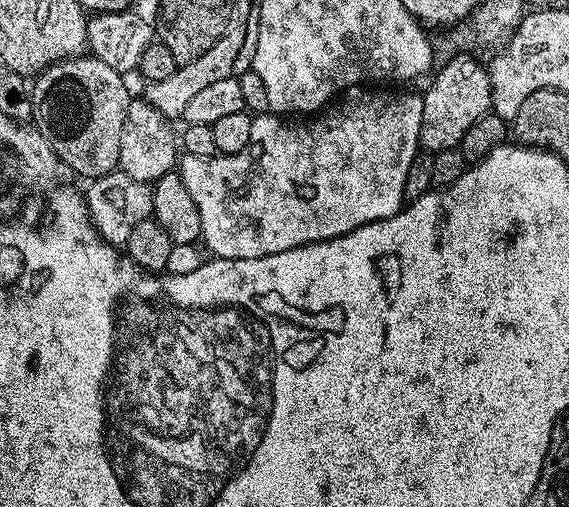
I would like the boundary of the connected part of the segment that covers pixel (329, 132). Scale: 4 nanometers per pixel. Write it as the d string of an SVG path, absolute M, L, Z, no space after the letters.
M351 89L348 96L339 97L333 105L323 109L321 113L309 120L287 120L273 112L259 113L252 124L252 140L240 152L218 154L212 158L183 157L183 162L182 159L180 162L180 173L184 188L188 190L188 196L196 200L196 208L200 212L201 241L206 242L205 249L207 251L210 249L209 253L215 258L231 258L232 260L272 256L276 252L288 252L297 246L307 246L313 242L323 242L332 240L336 236L344 236L364 224L372 224L376 220L384 220L398 213L404 205L404 180L408 180L408 168L412 168L412 160L420 152L420 120L424 116L424 100L422 94L418 92L416 94L381 94L378 90L381 89Z

